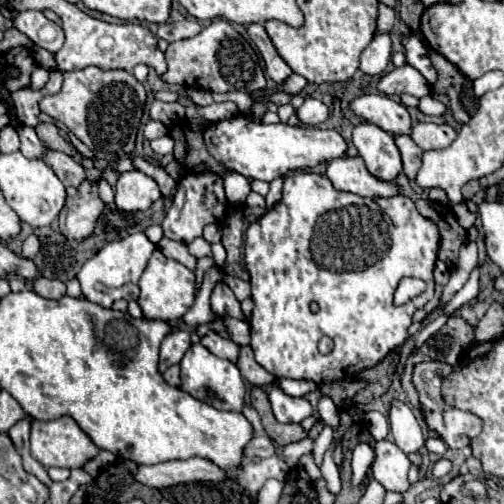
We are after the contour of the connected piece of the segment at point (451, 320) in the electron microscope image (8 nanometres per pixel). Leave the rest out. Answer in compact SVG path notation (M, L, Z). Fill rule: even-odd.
M448 317L446 325L434 333L416 355L408 357L404 375L402 375L402 387L412 403L414 409L418 409L422 415L422 407L420 407L420 397L416 395L416 387L412 383L412 371L416 363L422 363L426 359L434 359L434 361L444 361L444 363L456 363L458 353L462 353L464 349L468 349L474 343L474 327L468 325L462 317Z

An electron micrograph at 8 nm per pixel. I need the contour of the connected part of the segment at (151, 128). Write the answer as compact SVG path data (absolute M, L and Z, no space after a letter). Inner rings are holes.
M150 120L143 129L143 134L146 139L153 140L168 134L168 129L159 121ZM158 123L158 126L155 124Z

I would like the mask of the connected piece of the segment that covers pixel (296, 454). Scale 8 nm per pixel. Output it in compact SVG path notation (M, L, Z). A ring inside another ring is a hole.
M310 437L286 445L286 447L284 447L284 459L286 459L286 463L288 463L290 467L294 467L304 453L310 453L310 451L312 451L312 447L314 447L314 439L310 439Z

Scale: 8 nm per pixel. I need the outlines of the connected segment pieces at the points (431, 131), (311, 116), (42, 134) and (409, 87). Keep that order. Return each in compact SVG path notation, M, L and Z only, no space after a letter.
M416 123L412 127L412 139L424 149L444 149L456 139L456 129L446 123Z
M308 97L308 99L302 103L302 107L296 109L296 115L298 115L298 119L300 119L304 125L312 125L312 127L314 127L314 125L324 123L324 121L330 117L330 109L328 109L322 101Z
M40 123L38 127L36 127L36 133L38 133L38 137L50 147L50 149L54 149L54 151L62 151L62 153L66 153L66 155L70 155L70 157L74 157L78 151L74 149L74 145L64 137L64 133L54 125L54 123Z
M404 65L404 67L396 67L388 75L384 75L378 83L378 91L386 93L386 95L408 93L408 95L414 95L420 99L420 97L430 95L430 85L414 67Z

